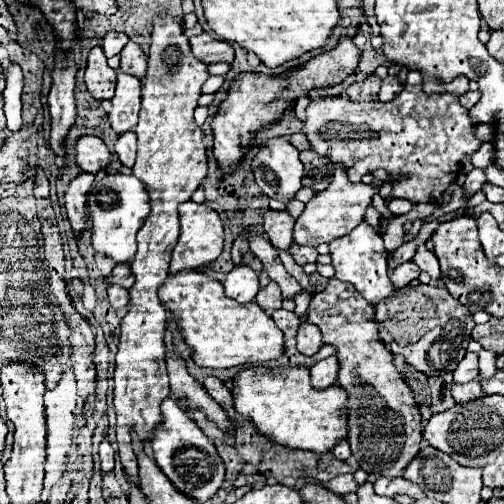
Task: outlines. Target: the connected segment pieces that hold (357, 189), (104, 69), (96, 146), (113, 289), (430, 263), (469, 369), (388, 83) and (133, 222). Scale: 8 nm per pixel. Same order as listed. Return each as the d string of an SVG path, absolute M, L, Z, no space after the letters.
M337 168L333 184L327 190L319 192L305 206L305 212L299 216L299 220L295 224L295 242L305 244L305 246L319 246L323 242L331 242L335 238L349 234L355 226L359 226L365 220L365 212L381 186L383 186L383 180L379 180L379 178L375 178L371 184L363 184L363 182L353 184L353 182L349 182L345 170Z
M95 46L89 52L89 62L87 62L87 70L85 70L87 90L97 100L111 100L115 82L117 82L117 72L113 68L109 68L103 48Z
M83 136L77 142L77 164L83 172L97 174L111 162L111 152L97 136Z
M111 284L107 288L107 294L109 294L109 302L111 302L111 306L115 310L123 310L129 304L129 292L125 288L121 288L121 286Z
M425 244L417 246L417 252L415 252L415 256L413 256L413 262L415 262L421 270L425 270L425 272L431 276L433 282L439 280L441 272L439 272L439 266L437 266L437 258L435 258L433 252L429 252L429 250L425 248Z
M467 352L465 358L461 360L461 364L457 366L457 370L453 372L455 382L471 382L479 376L479 366L477 366L477 354Z
M387 76L387 78L383 80L383 84L381 84L379 100L381 100L381 102L389 102L389 100L393 100L401 90L403 90L403 86L399 84L397 76Z
M109 174L93 186L87 204L93 220L93 248L113 258L119 264L131 262L137 252L137 242L135 242L137 230L143 226L147 214L151 212L145 184L141 184L139 178L135 178L133 174L131 176Z

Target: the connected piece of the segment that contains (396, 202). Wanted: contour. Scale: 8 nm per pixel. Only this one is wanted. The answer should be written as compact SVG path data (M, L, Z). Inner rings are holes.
M393 198L393 200L387 202L387 208L389 208L389 212L391 212L393 216L399 216L399 214L407 214L407 212L413 208L413 204L411 204L409 200Z

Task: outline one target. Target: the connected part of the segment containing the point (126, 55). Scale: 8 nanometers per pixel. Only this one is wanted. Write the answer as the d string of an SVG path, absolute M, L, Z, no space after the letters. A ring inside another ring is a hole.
M129 42L125 46L125 50L121 52L121 72L125 74L131 74L139 80L145 78L147 74L147 56L143 54L143 50L135 44L135 42Z

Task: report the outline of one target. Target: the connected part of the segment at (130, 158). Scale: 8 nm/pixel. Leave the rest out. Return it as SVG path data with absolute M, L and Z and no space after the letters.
M125 132L119 136L119 140L115 142L115 154L121 160L121 164L125 166L133 166L135 164L135 132Z

